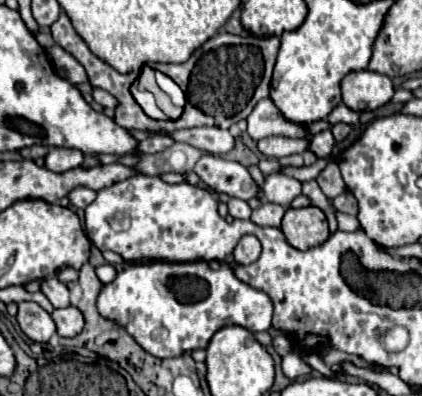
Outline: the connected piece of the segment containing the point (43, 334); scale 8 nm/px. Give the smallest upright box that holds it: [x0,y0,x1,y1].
[16,302,56,342]

